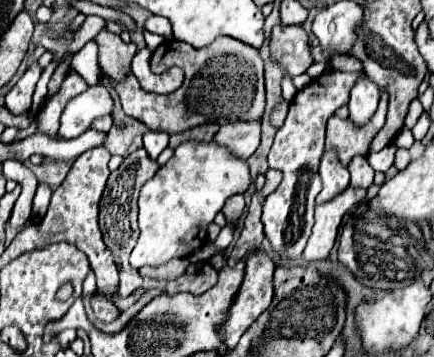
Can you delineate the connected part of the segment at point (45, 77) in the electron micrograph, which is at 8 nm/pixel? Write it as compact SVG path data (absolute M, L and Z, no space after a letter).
M50 63L42 72L41 77L36 85L34 91L34 103L32 103L32 109L30 109L30 113L32 115L36 115L36 111L38 111L38 107L42 107L42 101L46 99L48 93L48 83L52 75L52 71L54 71L54 63Z

